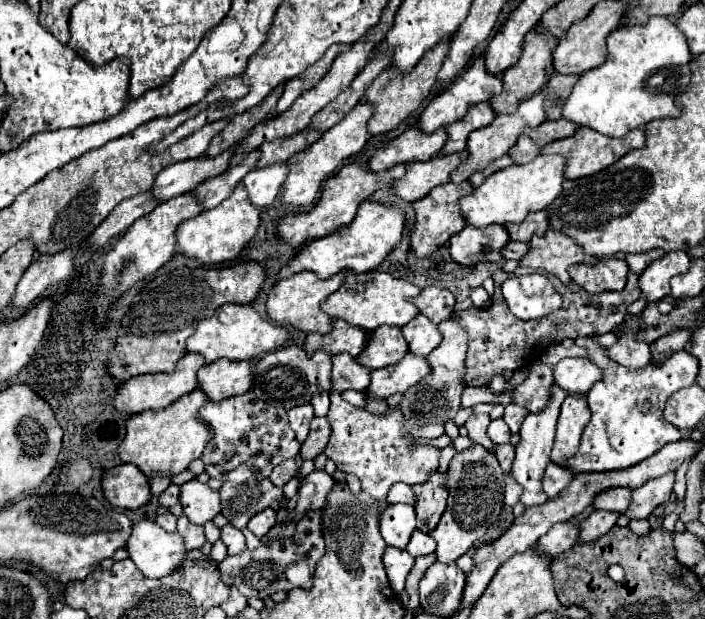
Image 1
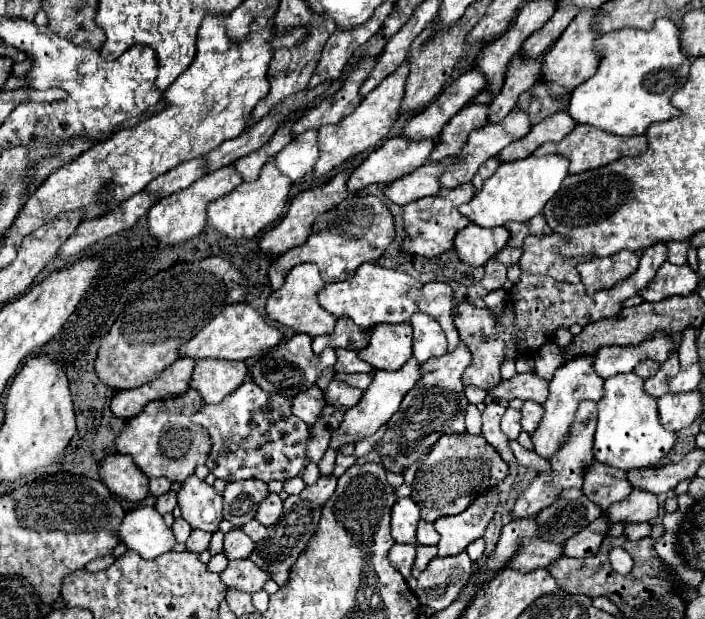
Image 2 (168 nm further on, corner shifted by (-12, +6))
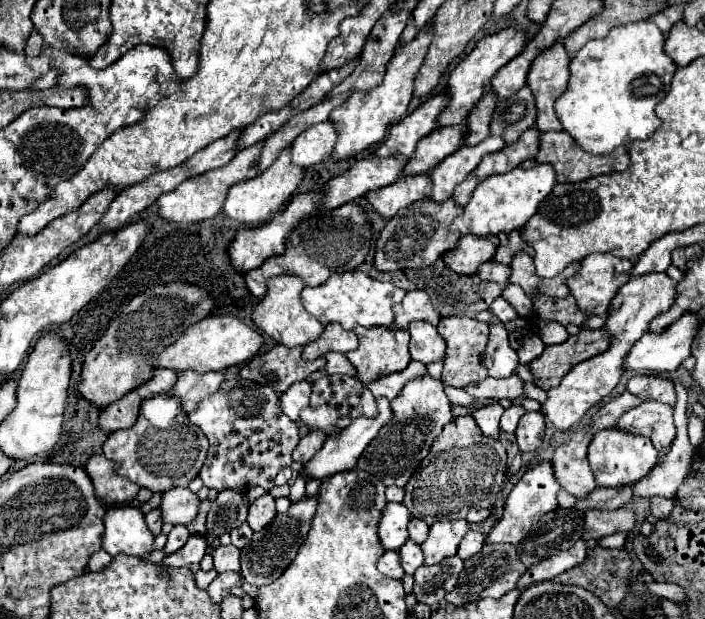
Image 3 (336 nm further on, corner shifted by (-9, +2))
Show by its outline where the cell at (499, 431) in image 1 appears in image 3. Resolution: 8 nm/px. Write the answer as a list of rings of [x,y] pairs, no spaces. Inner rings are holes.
[[[511,405],[509,409],[505,409],[505,413],[501,417],[501,431],[513,435],[515,429],[517,429],[517,421],[523,413],[525,413],[525,409],[521,405]]]

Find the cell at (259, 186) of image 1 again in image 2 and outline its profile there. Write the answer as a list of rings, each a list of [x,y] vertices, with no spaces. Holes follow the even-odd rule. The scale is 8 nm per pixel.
[[[310,129],[308,133],[298,135],[276,155],[276,165],[284,175],[296,181],[314,169],[318,157],[318,131]]]

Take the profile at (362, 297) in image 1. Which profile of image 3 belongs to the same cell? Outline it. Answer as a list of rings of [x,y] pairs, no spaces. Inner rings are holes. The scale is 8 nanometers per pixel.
[[[347,271],[335,273],[319,287],[305,287],[301,293],[305,309],[319,319],[323,325],[339,323],[343,329],[355,329],[357,325],[363,327],[391,327],[393,325],[393,303],[399,303],[405,297],[405,289],[397,287],[395,283],[375,281],[363,271]]]

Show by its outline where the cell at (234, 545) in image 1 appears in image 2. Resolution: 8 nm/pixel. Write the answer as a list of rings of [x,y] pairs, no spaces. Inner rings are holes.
[[[234,527],[230,533],[226,533],[224,537],[224,555],[232,561],[232,559],[246,559],[254,549],[254,541],[244,535],[238,527]]]

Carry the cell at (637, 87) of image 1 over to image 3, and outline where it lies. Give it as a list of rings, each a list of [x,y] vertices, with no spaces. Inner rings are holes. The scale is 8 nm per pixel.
[[[637,21],[633,25],[621,25],[611,29],[607,37],[585,43],[571,59],[571,77],[567,91],[557,99],[555,111],[567,133],[589,153],[611,153],[619,145],[629,145],[629,139],[647,139],[661,127],[661,119],[655,107],[669,93],[673,73],[677,71],[675,61],[665,53],[665,35],[653,21]]]

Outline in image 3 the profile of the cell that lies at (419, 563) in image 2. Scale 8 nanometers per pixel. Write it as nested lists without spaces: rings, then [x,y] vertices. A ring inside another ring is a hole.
[[[411,539],[399,549],[399,555],[401,555],[401,565],[403,565],[407,575],[413,575],[415,569],[421,567],[423,561],[425,561],[425,555],[421,553],[421,547],[417,543],[413,543]]]

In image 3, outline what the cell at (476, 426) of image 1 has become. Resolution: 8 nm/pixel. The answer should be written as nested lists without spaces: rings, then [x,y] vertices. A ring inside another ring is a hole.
[[[495,403],[495,405],[485,405],[473,413],[473,419],[477,421],[477,425],[485,433],[485,437],[499,439],[499,419],[501,419],[503,411],[505,409],[499,403]]]

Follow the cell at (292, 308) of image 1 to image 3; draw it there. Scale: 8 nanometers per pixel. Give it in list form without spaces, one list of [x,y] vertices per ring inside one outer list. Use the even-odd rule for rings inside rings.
[[[279,275],[269,279],[269,289],[263,301],[253,311],[253,321],[259,329],[263,329],[269,337],[273,337],[277,343],[283,345],[307,345],[315,341],[323,333],[323,323],[319,323],[313,315],[305,311],[301,305],[301,291],[305,287],[305,281],[299,275]]]

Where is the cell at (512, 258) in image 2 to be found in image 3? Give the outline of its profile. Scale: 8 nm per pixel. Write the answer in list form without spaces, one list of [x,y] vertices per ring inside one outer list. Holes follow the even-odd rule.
[[[487,261],[485,265],[479,267],[477,275],[485,281],[495,281],[495,283],[501,283],[501,285],[507,285],[509,283],[509,265],[497,265],[497,261]]]

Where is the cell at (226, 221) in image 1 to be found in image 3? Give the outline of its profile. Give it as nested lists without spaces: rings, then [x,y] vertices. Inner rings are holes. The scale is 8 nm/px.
[[[283,149],[277,157],[277,161],[265,169],[261,175],[249,179],[249,181],[243,181],[243,183],[237,183],[229,189],[227,193],[227,199],[223,203],[223,213],[233,219],[233,221],[239,221],[243,225],[263,225],[271,219],[273,213],[277,213],[285,201],[291,197],[291,193],[297,189],[297,185],[301,183],[303,179],[303,171],[299,167],[295,167],[291,163],[291,153],[289,149]]]

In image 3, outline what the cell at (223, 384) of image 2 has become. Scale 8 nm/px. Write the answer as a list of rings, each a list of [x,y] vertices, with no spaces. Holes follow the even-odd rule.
[[[189,369],[189,371],[179,373],[179,379],[169,393],[183,401],[181,405],[185,413],[193,413],[193,409],[197,409],[197,403],[201,403],[201,399],[211,397],[213,393],[217,393],[217,389],[221,389],[223,381],[225,381],[225,375],[221,371],[193,373]]]

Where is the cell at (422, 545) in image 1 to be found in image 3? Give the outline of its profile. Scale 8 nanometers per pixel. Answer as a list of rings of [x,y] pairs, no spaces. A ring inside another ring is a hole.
[[[413,517],[413,519],[411,519],[411,523],[409,523],[409,539],[421,545],[421,543],[425,541],[425,537],[427,537],[427,535],[429,535],[429,527],[427,527],[421,519]]]

